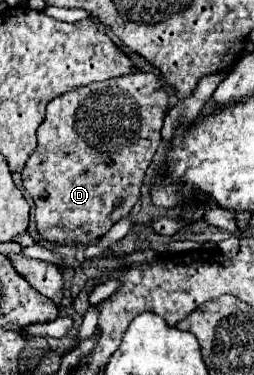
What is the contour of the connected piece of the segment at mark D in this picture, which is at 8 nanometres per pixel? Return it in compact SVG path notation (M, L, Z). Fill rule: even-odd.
M134 70L126 76L78 86L50 102L46 120L38 128L38 148L22 170L22 182L34 198L36 226L42 238L62 244L94 242L138 202L146 170L160 146L160 128L168 108L168 94L154 74Z

